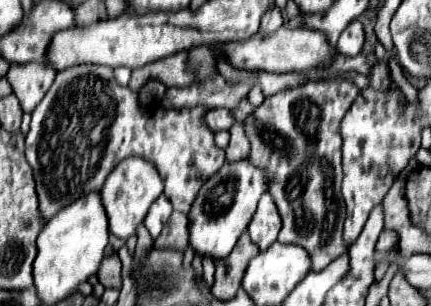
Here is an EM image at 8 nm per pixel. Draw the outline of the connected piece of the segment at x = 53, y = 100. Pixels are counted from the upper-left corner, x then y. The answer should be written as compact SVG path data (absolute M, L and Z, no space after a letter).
M81 64L69 70L61 70L41 100L41 104L31 114L31 130L25 138L25 156L33 168L37 196L39 196L39 214L47 224L61 208L69 206L77 198L101 190L105 178L111 170L129 156L141 156L153 162L165 182L165 196L175 210L187 214L197 190L225 164L225 152L215 146L213 132L205 124L205 116L211 108L193 106L193 108L163 108L161 102L141 104L139 94L117 84L113 70L107 66Z

